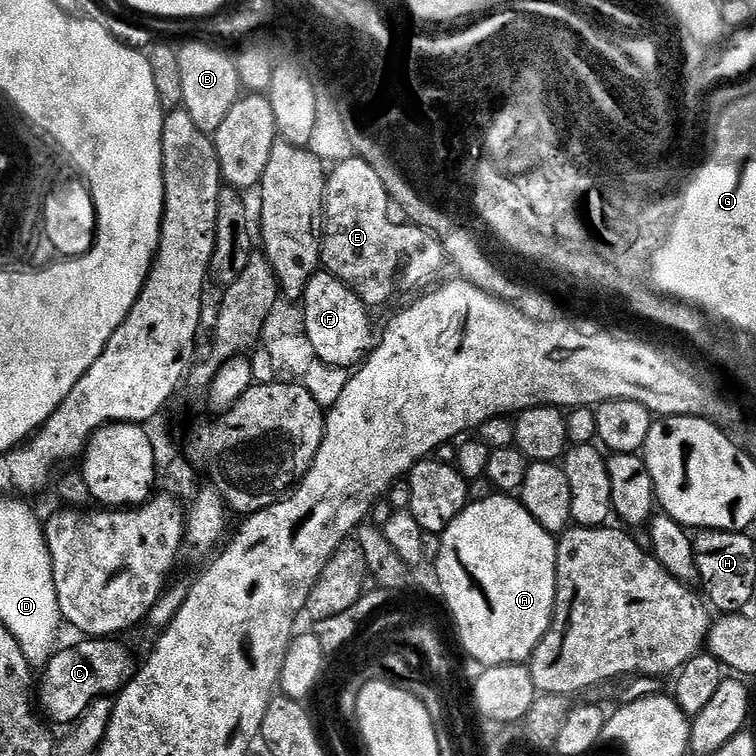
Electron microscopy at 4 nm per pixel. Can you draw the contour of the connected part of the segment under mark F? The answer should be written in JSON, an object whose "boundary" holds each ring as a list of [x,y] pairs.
{"boundary":[[[318,270],[307,283],[300,304],[304,306],[304,332],[315,359],[330,361],[334,367],[347,369],[348,360],[354,359],[355,356],[363,357],[371,347],[374,332],[372,336],[367,307],[353,289],[331,273]]]}

